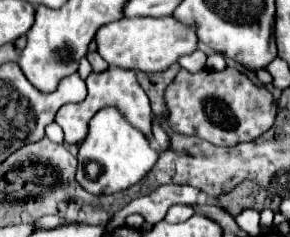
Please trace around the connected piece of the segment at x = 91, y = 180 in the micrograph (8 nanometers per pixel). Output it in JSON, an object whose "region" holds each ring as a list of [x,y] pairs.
{"region":[[[103,108],[93,116],[89,124],[89,136],[81,144],[77,158],[77,182],[89,194],[115,194],[141,182],[143,176],[155,166],[157,152],[139,130],[125,122],[119,110]]]}

